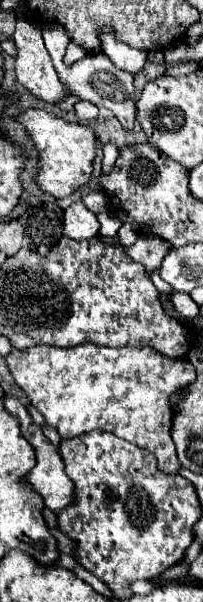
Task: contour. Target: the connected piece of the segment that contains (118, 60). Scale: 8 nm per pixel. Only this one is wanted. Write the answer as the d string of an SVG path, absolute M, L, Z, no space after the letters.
M99 27L99 45L101 51L123 71L139 73L147 61L147 53L129 47L127 43L121 43L115 39L115 33L109 27Z

